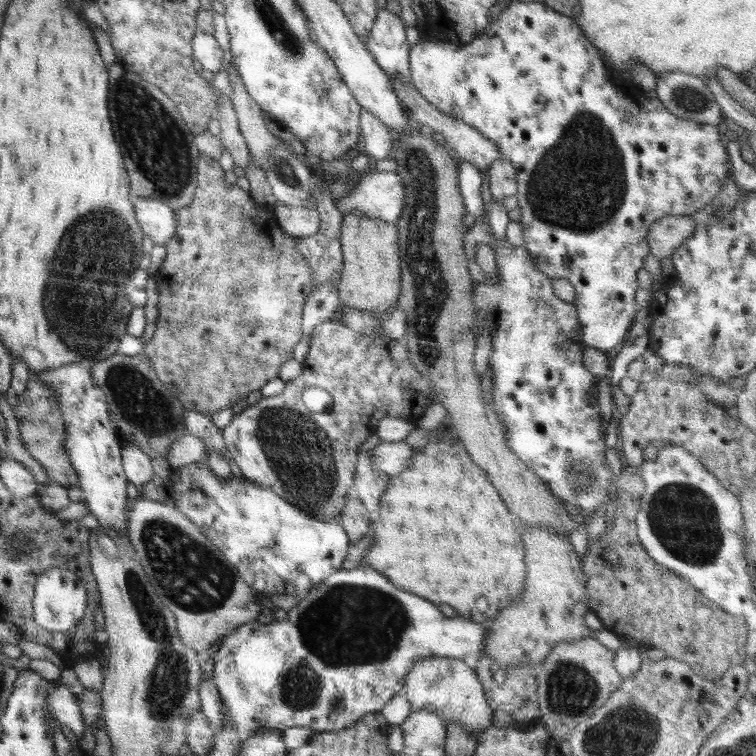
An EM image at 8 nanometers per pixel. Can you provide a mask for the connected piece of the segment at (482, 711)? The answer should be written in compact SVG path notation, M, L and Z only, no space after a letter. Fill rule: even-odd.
M432 655L414 659L414 665L405 676L404 694L410 704L411 712L434 710L446 716L446 722L454 722L466 727L478 736L492 724L495 706L486 700L484 689L475 669L466 665L462 659Z

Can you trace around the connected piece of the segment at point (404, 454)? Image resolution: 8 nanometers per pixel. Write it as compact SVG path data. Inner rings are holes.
M405 441L379 442L370 450L370 464L378 472L384 472L390 478L404 472L412 455L416 453Z

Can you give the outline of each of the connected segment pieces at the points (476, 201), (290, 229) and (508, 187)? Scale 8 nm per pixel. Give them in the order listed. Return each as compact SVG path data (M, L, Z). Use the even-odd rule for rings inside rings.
M467 161L458 166L459 191L464 200L464 208L470 221L484 218L484 200L482 199L482 171Z
M281 204L273 207L278 226L296 238L314 235L319 229L321 213L306 206Z
M504 158L496 160L486 170L492 198L504 204L507 196L517 194L516 168Z

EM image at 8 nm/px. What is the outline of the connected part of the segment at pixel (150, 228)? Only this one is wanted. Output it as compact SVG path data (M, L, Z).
M130 194L135 217L143 234L150 238L154 245L165 245L176 231L174 209L165 201L134 196Z

